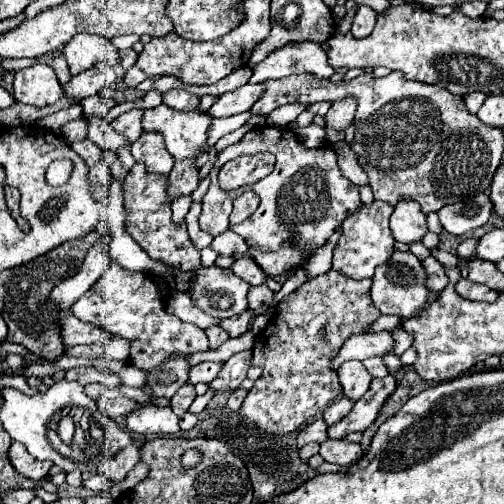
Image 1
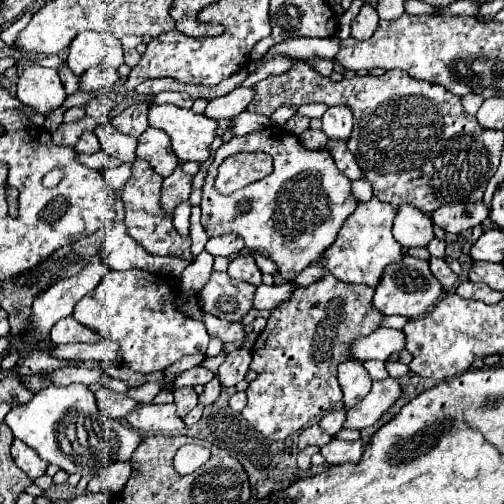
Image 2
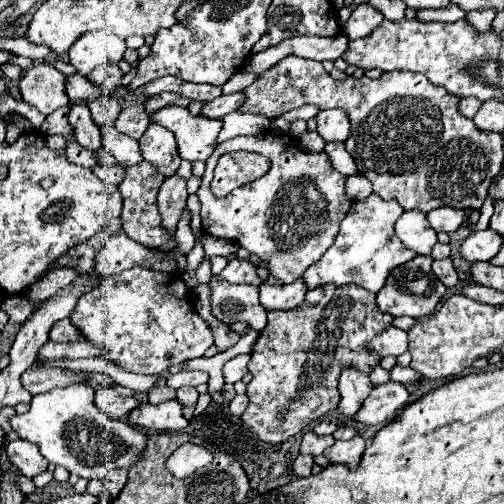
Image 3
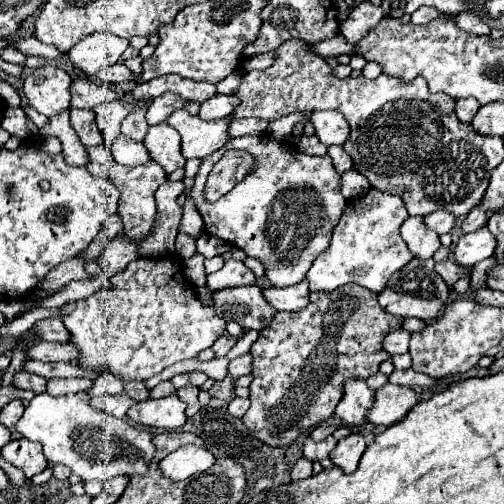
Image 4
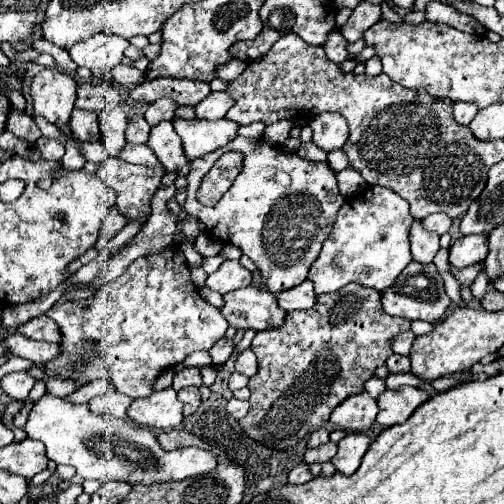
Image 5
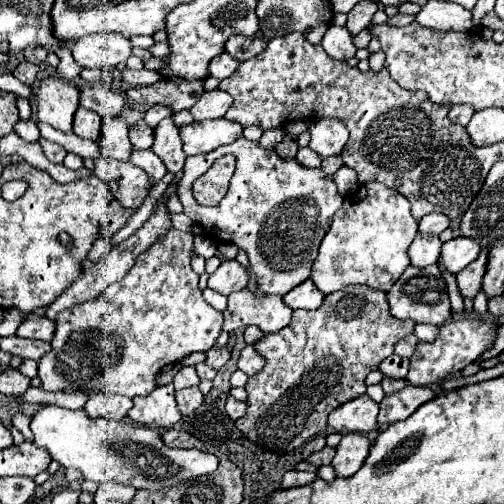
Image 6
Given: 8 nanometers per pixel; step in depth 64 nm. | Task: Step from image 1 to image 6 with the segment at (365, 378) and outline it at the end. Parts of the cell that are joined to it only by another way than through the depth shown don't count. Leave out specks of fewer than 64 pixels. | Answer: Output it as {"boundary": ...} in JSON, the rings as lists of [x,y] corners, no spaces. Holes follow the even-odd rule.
{"boundary":[[[364,394],[336,408],[336,412],[328,416],[328,428],[340,434],[348,434],[348,432],[368,434],[370,430],[376,428],[378,424],[376,418],[378,418],[378,404],[368,394]]]}

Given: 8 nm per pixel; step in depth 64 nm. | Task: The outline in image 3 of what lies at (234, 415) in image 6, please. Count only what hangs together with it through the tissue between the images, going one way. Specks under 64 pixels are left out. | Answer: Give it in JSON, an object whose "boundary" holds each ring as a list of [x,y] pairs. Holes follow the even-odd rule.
{"boundary":[[[236,394],[234,398],[232,398],[232,402],[228,404],[228,408],[230,408],[230,412],[232,414],[236,414],[236,416],[242,416],[242,412],[246,410],[246,406],[248,406],[248,396],[246,394]]]}

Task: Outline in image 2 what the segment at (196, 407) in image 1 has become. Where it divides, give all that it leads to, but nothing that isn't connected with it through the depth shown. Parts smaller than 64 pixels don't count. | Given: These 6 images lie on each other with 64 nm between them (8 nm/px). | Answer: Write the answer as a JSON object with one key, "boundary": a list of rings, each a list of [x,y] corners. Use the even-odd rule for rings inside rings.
{"boundary":[[[212,380],[212,382],[208,382],[204,386],[204,392],[198,396],[198,404],[200,406],[208,406],[208,404],[212,404],[218,398],[218,394],[220,394],[220,382]]]}

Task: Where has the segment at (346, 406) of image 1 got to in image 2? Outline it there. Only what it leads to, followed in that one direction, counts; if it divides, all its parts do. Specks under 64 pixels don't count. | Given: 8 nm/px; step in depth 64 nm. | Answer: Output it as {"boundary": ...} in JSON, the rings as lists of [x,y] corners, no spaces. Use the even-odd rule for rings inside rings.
{"boundary":[[[332,408],[330,412],[326,412],[324,416],[322,416],[322,428],[330,434],[330,436],[334,436],[338,430],[340,430],[340,426],[342,426],[342,422],[346,420],[346,408]]]}

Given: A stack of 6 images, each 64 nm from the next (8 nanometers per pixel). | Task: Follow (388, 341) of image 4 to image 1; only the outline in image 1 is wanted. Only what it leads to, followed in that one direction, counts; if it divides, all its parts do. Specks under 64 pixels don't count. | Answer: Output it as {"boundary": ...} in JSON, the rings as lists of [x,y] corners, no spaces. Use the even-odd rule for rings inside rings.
{"boundary":[[[378,332],[378,334],[360,334],[350,336],[340,352],[332,358],[330,368],[336,372],[342,362],[346,360],[366,360],[370,356],[384,356],[388,350],[392,350],[392,336],[390,332]]]}

